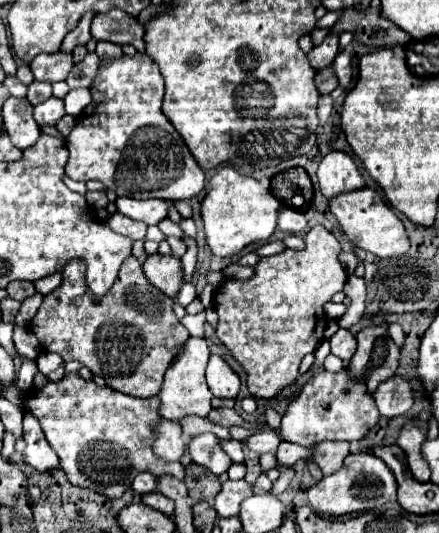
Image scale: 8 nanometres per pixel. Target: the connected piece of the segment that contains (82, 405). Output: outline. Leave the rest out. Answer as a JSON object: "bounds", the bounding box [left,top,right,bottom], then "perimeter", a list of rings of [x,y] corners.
{"bounds":[26,372,184,500],"perimeter":[[[78,372],[66,374],[60,382],[48,382],[44,388],[30,388],[28,390],[28,402],[26,410],[32,412],[46,434],[48,444],[60,458],[60,468],[64,468],[64,474],[74,486],[90,488],[96,494],[102,494],[110,500],[120,498],[130,486],[138,472],[150,470],[156,472],[156,476],[172,474],[174,478],[182,480],[184,466],[178,464],[160,464],[152,452],[152,438],[156,430],[156,422],[164,420],[160,414],[160,400],[158,396],[152,398],[134,398],[128,394],[120,394],[108,386],[98,386],[94,380],[82,380]]]}

